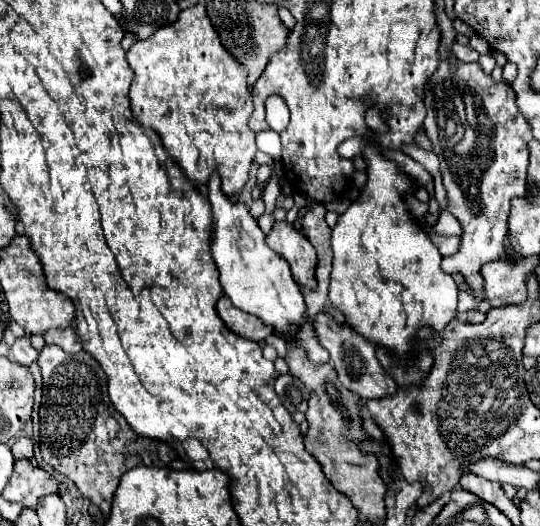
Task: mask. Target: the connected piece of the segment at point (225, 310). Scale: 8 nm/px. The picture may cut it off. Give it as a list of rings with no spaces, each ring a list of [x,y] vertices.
[[[221,296],[217,302],[217,314],[219,318],[225,322],[225,326],[235,332],[237,336],[249,338],[249,340],[265,340],[273,330],[271,326],[263,324],[263,320],[259,320],[257,316],[251,316],[239,308],[235,308],[231,304],[231,300],[227,300],[227,296]]]

